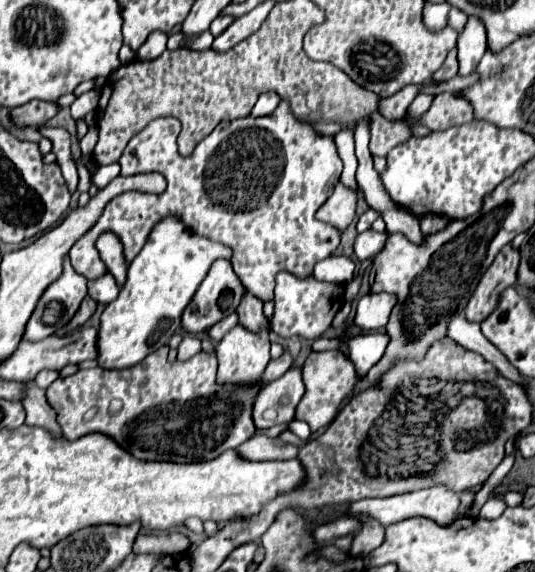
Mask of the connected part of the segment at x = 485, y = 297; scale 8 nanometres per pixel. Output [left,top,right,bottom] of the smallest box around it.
[465,244,519,324]

